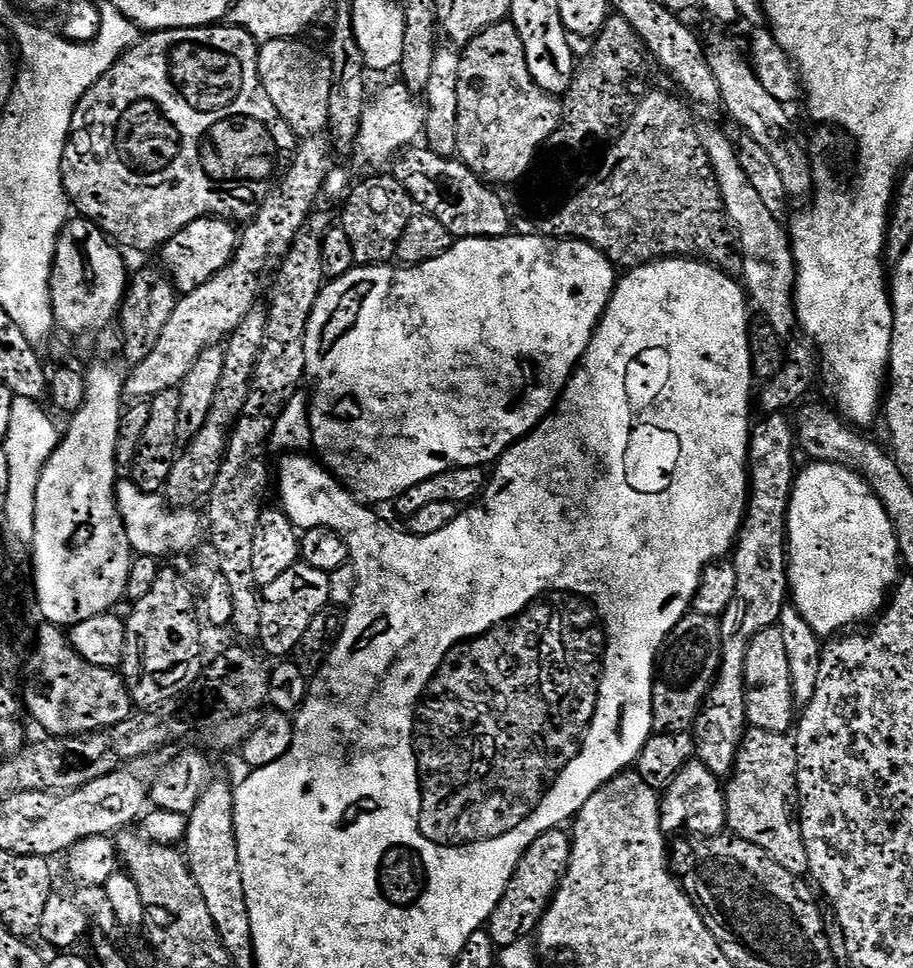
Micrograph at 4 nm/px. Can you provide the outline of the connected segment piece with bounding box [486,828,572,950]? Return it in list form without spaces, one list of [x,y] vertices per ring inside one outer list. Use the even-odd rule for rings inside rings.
[[[552,828],[544,832],[526,849],[523,858],[518,862],[516,873],[510,878],[498,906],[489,918],[486,931],[497,949],[503,950],[514,946],[519,940],[528,940],[539,929],[540,921],[557,888],[568,870],[568,859],[572,856],[570,836],[567,831]]]

